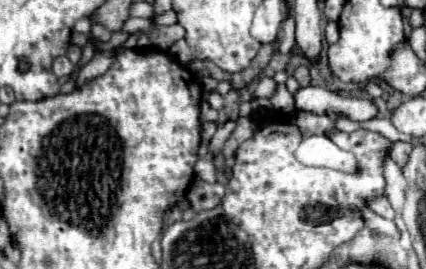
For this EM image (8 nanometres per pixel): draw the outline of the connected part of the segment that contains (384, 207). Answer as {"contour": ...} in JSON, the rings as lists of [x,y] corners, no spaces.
{"contour":[[[376,197],[376,199],[368,199],[368,201],[366,201],[366,205],[368,205],[368,207],[372,209],[372,211],[376,211],[378,215],[386,217],[386,219],[392,219],[392,217],[394,217],[394,211],[392,211],[390,203],[386,201],[386,197]]]}

